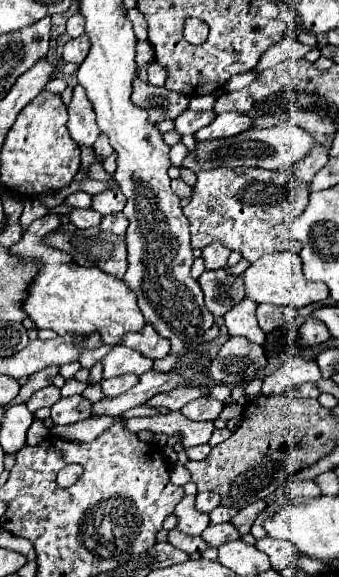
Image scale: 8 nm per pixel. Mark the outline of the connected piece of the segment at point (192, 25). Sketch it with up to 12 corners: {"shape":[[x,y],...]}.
{"shape":[[200,19],[184,25],[184,39],[200,45],[208,37],[208,25]]}

